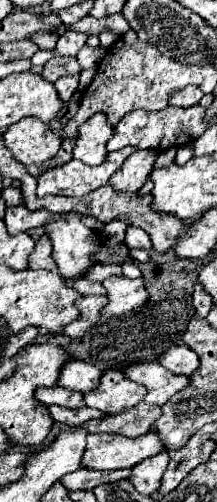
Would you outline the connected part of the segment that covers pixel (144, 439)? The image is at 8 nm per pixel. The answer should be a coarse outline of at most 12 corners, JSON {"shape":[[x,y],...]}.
{"shape":[[154,431],[88,435],[86,469],[132,469],[158,455]]}

